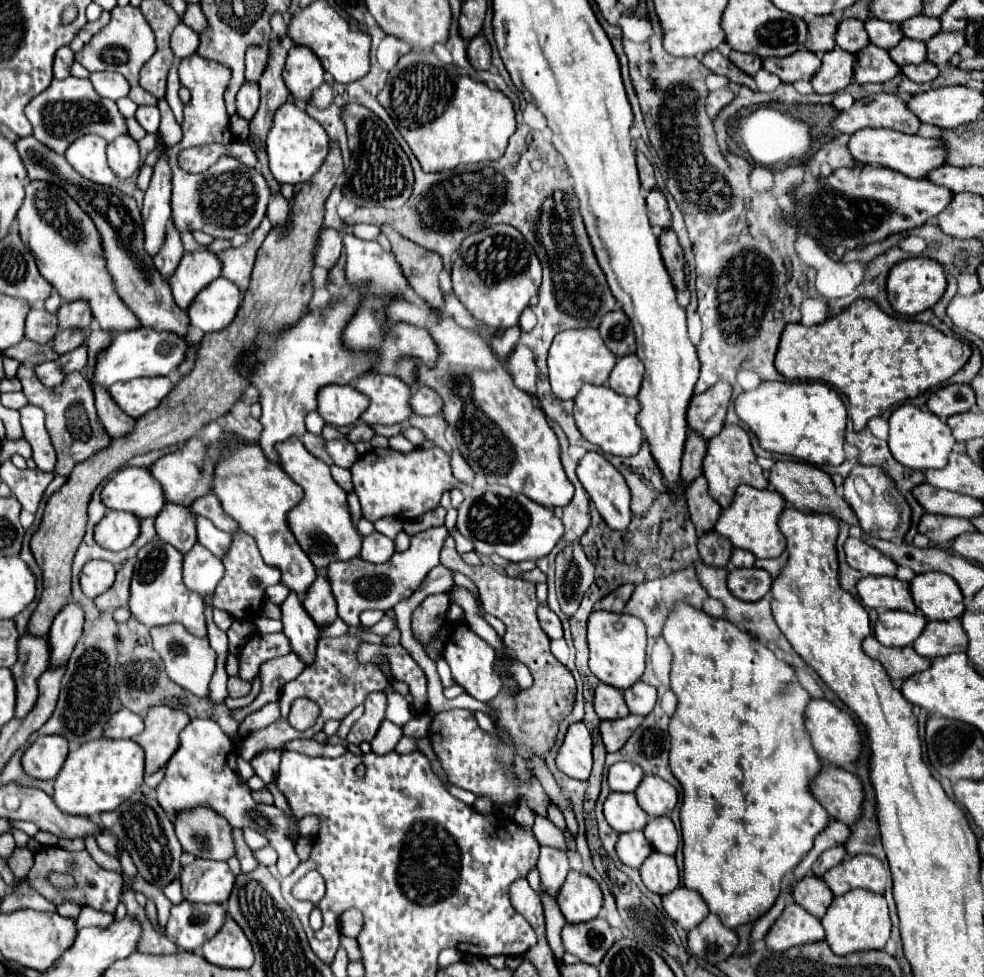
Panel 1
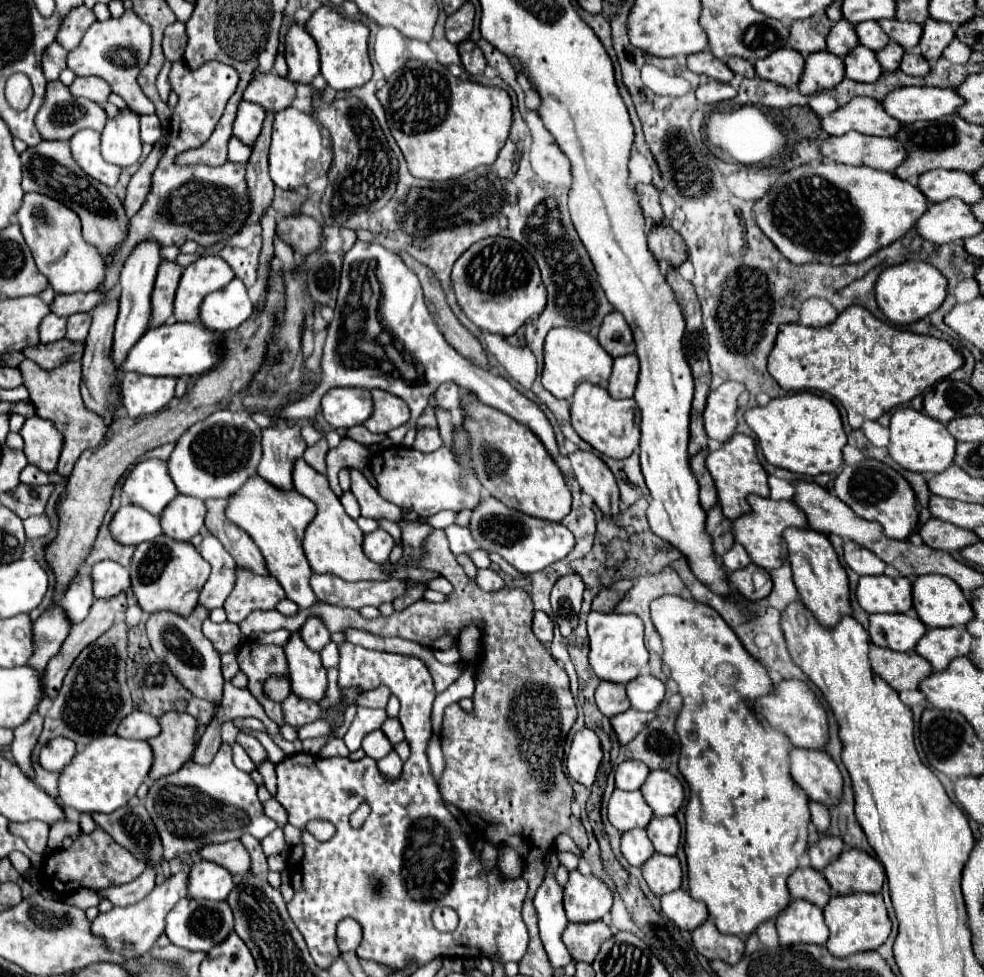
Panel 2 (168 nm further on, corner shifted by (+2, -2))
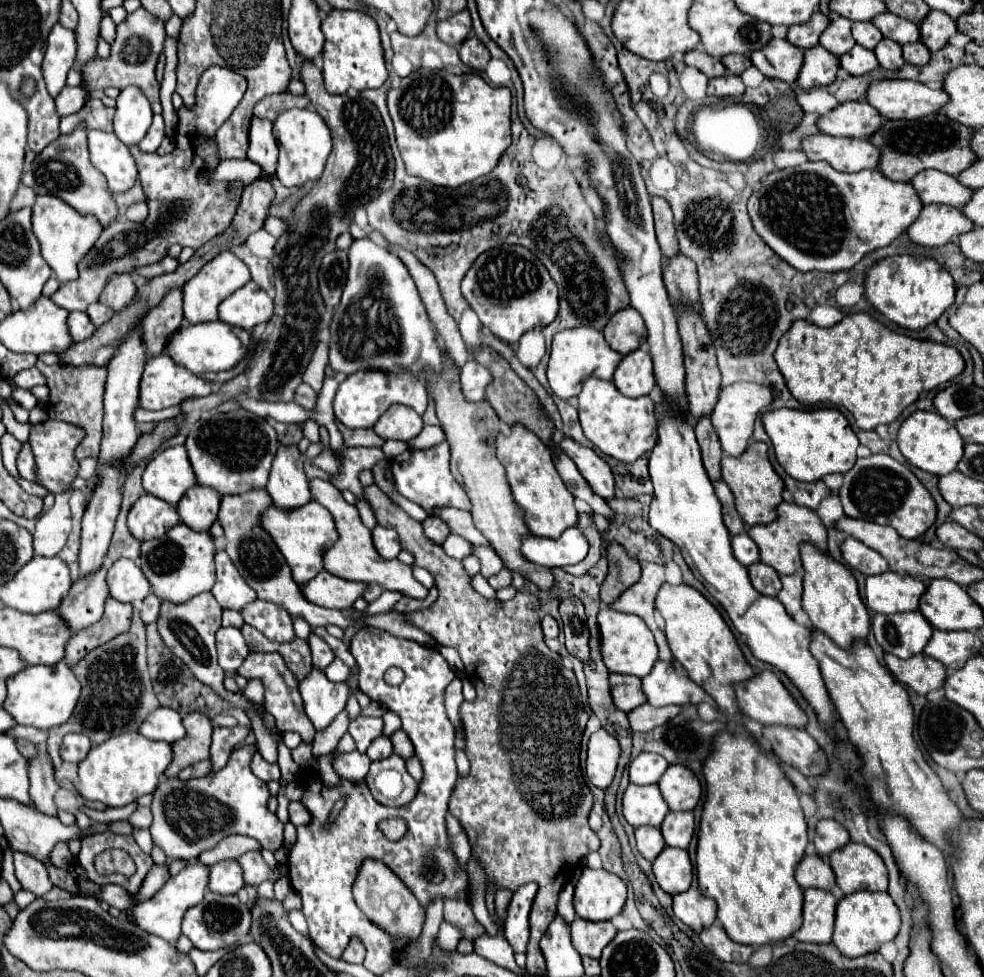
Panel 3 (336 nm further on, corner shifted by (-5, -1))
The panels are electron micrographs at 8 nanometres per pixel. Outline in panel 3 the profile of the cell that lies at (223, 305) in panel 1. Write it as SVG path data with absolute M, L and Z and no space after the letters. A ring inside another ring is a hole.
M248 281L244 287L234 291L218 307L218 319L240 329L254 329L260 323L268 323L272 317L274 303L266 291Z

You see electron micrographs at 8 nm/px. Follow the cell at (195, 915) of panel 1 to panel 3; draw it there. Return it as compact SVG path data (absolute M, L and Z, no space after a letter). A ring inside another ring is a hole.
M208 891L204 895L204 901L190 907L184 915L182 921L182 933L194 943L196 949L202 951L218 951L218 949L228 949L232 945L236 945L244 935L248 935L250 929L250 911L248 905L240 903L240 899L236 895L216 895L212 891Z

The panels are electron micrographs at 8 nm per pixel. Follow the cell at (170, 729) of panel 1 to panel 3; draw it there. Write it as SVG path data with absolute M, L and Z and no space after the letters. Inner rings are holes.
M192 711L182 717L186 735L172 743L172 763L164 771L166 777L178 775L184 767L202 761L210 755L210 743L212 743L212 723L206 715Z

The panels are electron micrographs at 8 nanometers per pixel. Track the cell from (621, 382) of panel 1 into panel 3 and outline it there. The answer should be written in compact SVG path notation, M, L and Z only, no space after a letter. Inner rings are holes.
M644 349L628 353L616 367L614 385L622 395L628 397L648 395L656 385L650 355Z

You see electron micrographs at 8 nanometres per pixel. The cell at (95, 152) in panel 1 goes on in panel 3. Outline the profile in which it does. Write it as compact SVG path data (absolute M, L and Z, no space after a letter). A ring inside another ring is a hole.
M88 131L88 149L92 165L106 177L112 193L128 191L136 177L138 169L128 147L124 147L114 133L106 131Z

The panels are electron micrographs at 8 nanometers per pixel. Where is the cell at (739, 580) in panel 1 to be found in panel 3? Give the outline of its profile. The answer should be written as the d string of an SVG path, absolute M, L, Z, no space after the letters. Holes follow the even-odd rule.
M760 561L754 563L752 567L748 567L748 575L750 575L750 581L752 581L754 589L760 591L762 595L776 597L778 591L782 589L780 575L772 567L768 567L768 565L760 563Z

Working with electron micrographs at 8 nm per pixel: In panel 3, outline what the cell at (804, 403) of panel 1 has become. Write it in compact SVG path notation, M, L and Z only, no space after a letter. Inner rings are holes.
M774 409L762 415L764 429L774 445L776 461L798 481L818 481L828 473L846 473L856 461L858 437L838 409Z

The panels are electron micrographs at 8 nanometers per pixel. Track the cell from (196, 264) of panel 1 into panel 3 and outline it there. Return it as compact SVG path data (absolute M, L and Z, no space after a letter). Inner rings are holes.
M222 251L220 255L216 255L216 259L212 259L212 263L206 263L206 267L202 267L184 285L184 319L188 319L190 323L218 319L218 305L248 281L250 281L248 267L230 251Z

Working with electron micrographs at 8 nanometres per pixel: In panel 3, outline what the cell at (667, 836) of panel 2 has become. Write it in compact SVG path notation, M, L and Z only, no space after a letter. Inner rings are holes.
M680 811L680 813L668 813L660 825L660 831L664 835L666 845L686 849L692 833L694 833L694 815L692 811Z

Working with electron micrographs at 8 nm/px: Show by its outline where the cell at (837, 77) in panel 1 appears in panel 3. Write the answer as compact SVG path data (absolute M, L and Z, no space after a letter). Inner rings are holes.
M812 47L804 53L804 65L798 75L798 85L802 89L824 87L834 83L836 73L840 69L840 59L826 51L824 47Z

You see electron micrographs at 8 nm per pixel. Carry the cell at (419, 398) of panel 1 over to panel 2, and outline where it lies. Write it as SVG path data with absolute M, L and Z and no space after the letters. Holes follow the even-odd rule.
M445 382L437 388L437 392L433 394L431 406L441 406L447 410L457 410L461 406L461 392L459 386L453 382Z

